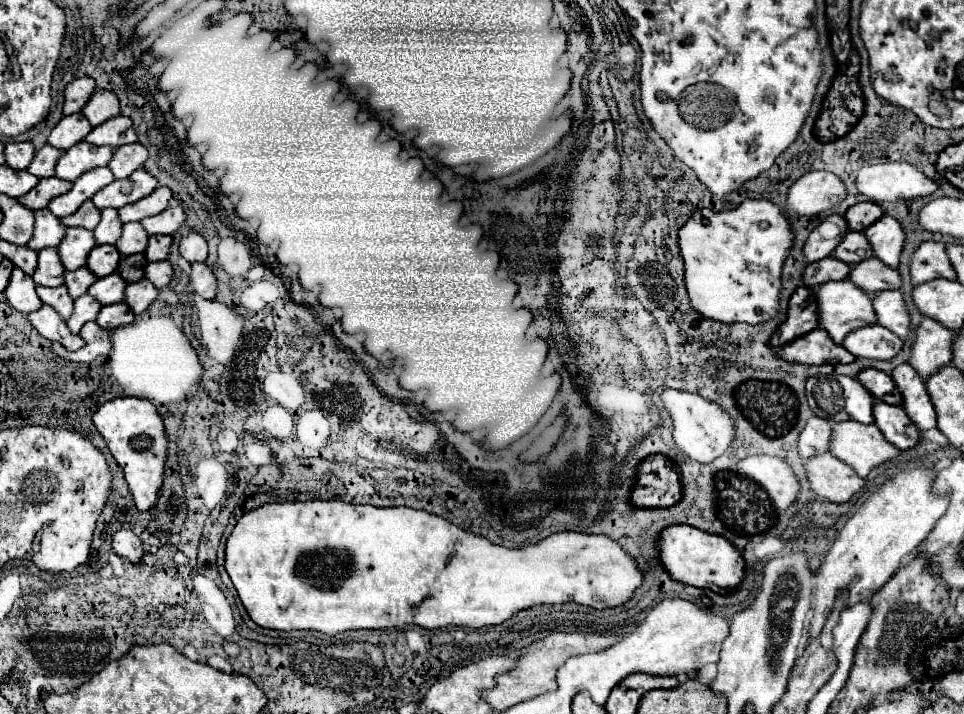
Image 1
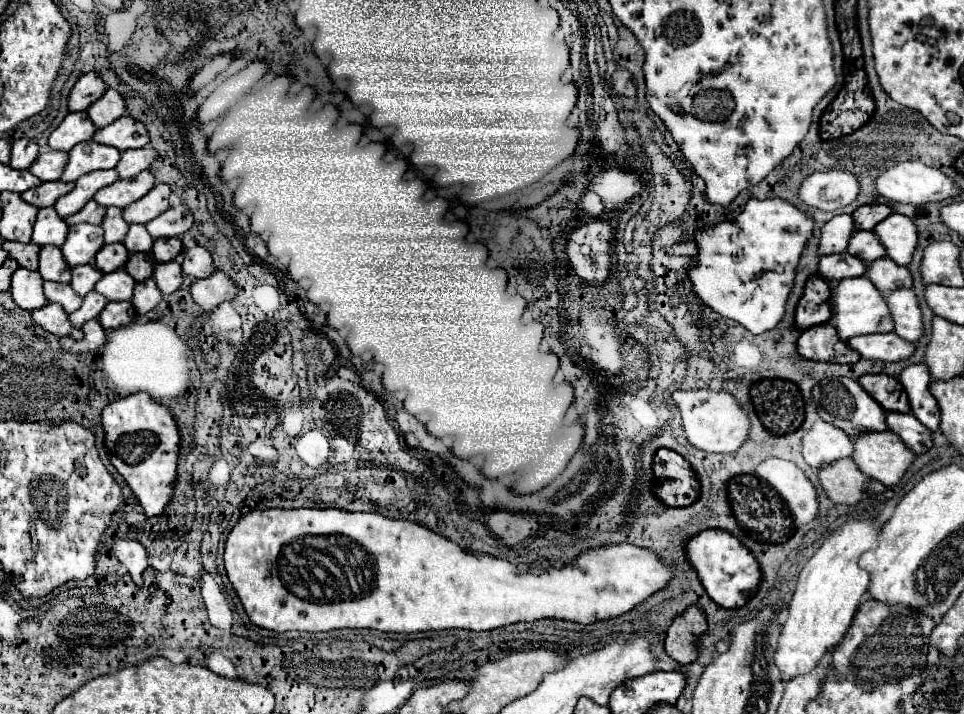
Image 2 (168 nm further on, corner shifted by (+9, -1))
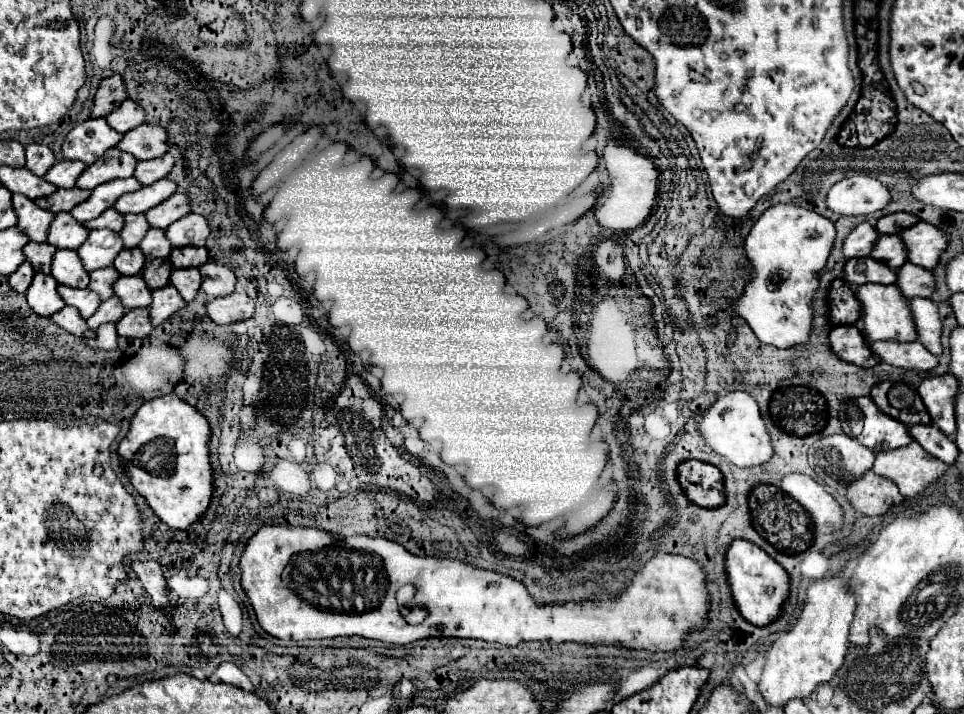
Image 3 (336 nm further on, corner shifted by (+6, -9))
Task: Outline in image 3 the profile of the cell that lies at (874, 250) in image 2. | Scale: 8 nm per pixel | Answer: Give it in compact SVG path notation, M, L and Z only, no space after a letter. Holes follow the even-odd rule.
M880 235L870 251L870 257L884 261L892 271L906 263L906 251L902 249L902 239L898 235Z

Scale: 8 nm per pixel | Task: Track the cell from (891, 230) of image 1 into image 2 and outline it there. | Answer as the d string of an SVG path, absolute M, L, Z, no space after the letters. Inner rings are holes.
M893 213L885 221L881 221L873 231L887 249L887 257L891 257L899 265L911 263L913 251L919 241L919 233L909 217Z

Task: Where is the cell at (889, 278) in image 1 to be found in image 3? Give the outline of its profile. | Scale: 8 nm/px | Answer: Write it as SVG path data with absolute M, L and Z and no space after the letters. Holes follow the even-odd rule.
M904 263L896 271L896 287L902 289L902 295L906 299L912 297L930 297L934 291L934 277L930 271Z

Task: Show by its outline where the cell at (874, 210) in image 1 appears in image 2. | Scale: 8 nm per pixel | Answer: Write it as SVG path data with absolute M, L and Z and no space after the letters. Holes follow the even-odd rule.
M863 205L853 213L855 219L855 227L857 229L873 229L875 225L879 225L879 221L887 219L893 213L893 209L889 205Z

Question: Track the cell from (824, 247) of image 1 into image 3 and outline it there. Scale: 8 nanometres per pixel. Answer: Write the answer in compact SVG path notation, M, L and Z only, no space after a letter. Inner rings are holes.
M860 223L846 235L842 253L846 259L868 257L876 239L878 239L878 231L870 223Z

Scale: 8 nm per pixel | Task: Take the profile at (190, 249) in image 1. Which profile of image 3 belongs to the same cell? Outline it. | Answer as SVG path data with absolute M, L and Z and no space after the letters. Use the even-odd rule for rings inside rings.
M208 261L204 265L198 267L200 275L202 275L202 291L210 297L222 297L222 295L230 295L234 291L234 283L236 277L232 273L232 269L228 269L226 265L218 265L214 261Z

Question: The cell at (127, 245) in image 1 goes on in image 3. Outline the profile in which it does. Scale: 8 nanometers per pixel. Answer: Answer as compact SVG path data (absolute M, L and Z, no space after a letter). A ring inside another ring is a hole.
M148 229L146 237L140 241L138 247L142 249L142 253L148 261L156 259L156 257L164 259L164 257L170 255L170 249L172 249L172 245L166 241L162 229Z

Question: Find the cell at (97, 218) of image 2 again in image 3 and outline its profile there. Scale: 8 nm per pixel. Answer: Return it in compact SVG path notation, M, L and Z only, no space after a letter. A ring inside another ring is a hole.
M106 209L100 217L84 223L86 229L112 229L112 231L120 231L122 225L124 225L124 217L114 209Z

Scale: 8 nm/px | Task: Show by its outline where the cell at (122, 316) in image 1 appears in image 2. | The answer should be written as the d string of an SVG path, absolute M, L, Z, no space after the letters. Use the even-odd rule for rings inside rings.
M123 301L123 303L107 303L107 307L99 315L99 321L105 329L119 329L123 325L133 323L137 317L139 315L131 305L131 301Z

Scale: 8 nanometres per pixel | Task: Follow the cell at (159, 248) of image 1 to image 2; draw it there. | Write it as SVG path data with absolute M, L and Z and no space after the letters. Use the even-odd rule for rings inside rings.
M177 237L171 239L157 239L153 245L153 255L159 263L167 263L171 259L175 259L179 253L183 251L183 243Z

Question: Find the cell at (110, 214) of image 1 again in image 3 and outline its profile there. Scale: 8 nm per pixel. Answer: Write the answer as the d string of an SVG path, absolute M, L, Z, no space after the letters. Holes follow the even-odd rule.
M132 213L124 215L124 227L118 233L124 243L124 249L134 249L146 235L146 229L150 229L150 225L144 215L132 215Z

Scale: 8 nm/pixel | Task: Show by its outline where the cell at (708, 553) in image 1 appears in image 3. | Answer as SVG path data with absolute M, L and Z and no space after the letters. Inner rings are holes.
M734 539L726 549L724 567L734 605L748 623L764 627L780 615L780 607L788 597L788 573L766 551L750 541Z

